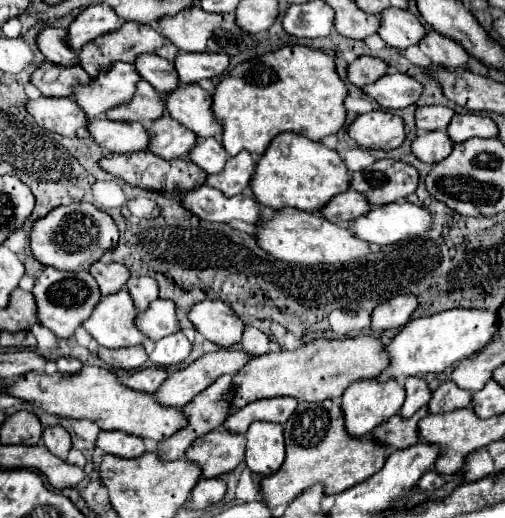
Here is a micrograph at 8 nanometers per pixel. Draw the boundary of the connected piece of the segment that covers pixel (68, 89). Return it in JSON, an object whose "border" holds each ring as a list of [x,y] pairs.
{"border":[[[44,62],[44,66],[42,68],[38,68],[34,74],[32,74],[32,84],[44,94],[44,96],[48,96],[48,98],[68,98],[68,96],[74,96],[74,88],[76,86],[80,86],[80,84],[90,84],[92,82],[92,78],[84,72],[84,68],[80,68],[80,66],[72,66],[72,68],[68,68],[68,66],[56,66],[56,64],[52,64],[52,62]]]}

